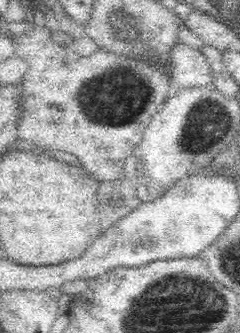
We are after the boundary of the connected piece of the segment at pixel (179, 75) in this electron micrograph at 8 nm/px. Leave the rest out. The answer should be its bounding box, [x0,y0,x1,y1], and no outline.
[167,40,211,86]

